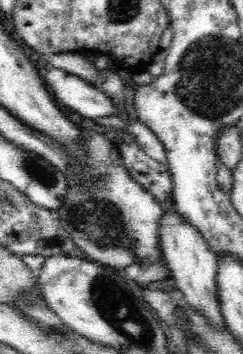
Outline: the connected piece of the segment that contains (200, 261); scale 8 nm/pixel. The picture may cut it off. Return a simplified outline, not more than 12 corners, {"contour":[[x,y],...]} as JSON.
{"contour":[[159,200],[159,248],[185,302],[225,327],[217,257],[203,235]]}

